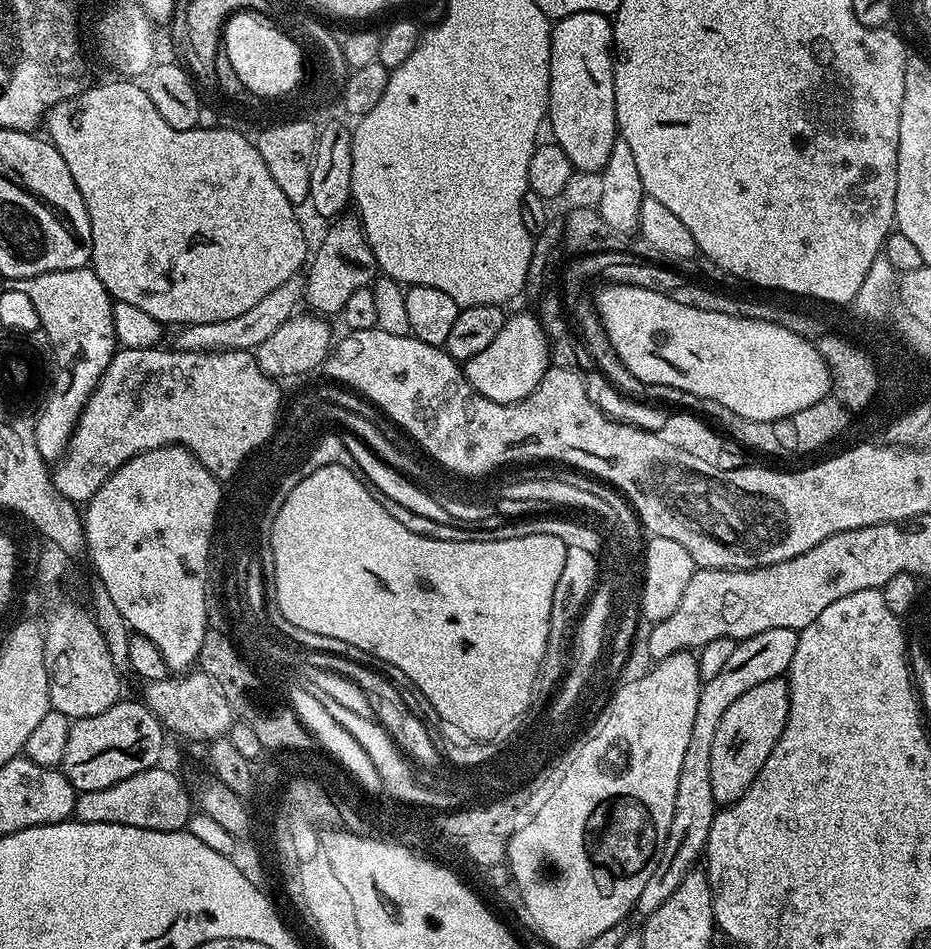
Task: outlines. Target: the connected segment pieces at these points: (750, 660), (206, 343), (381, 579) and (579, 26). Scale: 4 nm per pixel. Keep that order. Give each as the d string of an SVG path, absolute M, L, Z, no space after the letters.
M795 628L762 630L762 634L754 634L739 641L734 654L726 658L722 670L718 670L714 678L703 681L698 710L694 710L694 726L690 726L690 743L686 745L686 754L682 758L682 770L678 770L674 818L670 818L670 830L660 849L654 874L650 874L650 882L646 882L636 903L635 911L641 912L641 917L646 918L658 910L658 906L662 906L662 902L666 902L666 898L678 890L682 878L686 878L686 874L693 871L703 857L710 826L718 811L714 789L710 787L710 749L714 746L714 734L718 734L718 722L722 722L722 714L726 714L726 710L730 710L732 703L742 698L746 690L759 686L761 682L770 682L770 678L783 677L790 662L794 662L794 649L798 646L799 637L799 631Z
M293 278L282 282L282 286L278 286L278 290L270 290L270 294L266 294L266 298L262 298L262 302L258 302L254 306L250 306L250 310L246 310L246 314L238 314L238 318L226 318L226 322L214 322L213 324L186 324L179 329L180 332L176 336L179 351L182 352L222 352L225 350L239 350L242 352L252 352L258 346L262 346L262 342L266 342L266 338L270 338L270 334L274 334L274 330L278 330L278 326L282 326L282 322L286 322L297 311L296 303L301 303L304 295L304 280Z
M327 464L321 469L309 474L294 487L294 490L287 494L286 500L282 502L281 509L278 510L277 517L274 518L272 530L272 572L278 574L278 610L286 618L286 622L294 622L294 626L302 626L302 630L311 630L313 634L326 634L326 638L339 638L341 642L350 642L350 646L358 646L358 650L366 650L369 657L386 662L396 668L397 673L405 676L422 695L428 699L428 704L437 712L439 719L445 724L453 724L459 728L476 728L484 734L484 728L500 728L501 722L507 722L510 714L516 713L518 706L524 704L526 699L526 689L532 684L532 672L534 670L534 658L545 659L545 649L549 649L548 626L550 620L550 602L554 598L554 586L558 584L558 574L562 574L562 566L566 563L566 550L568 547L562 540L556 537L550 537L549 534L530 534L529 537L511 538L505 541L492 542L438 542L434 538L426 538L422 534L414 534L414 530L406 530L402 522L390 518L386 511L386 506L382 506L380 496L356 472L346 470L337 464Z
M575 12L569 16L564 16L561 20L555 21L552 30L552 49L550 50L550 94L548 95L548 115L547 123L552 124L551 139L559 144L560 148L570 158L573 169L577 173L592 172L598 174L606 166L606 158L610 158L610 150L614 150L614 142L618 139L618 129L616 127L616 107L614 106L614 74L612 66L614 63L612 47L612 22L603 12Z

